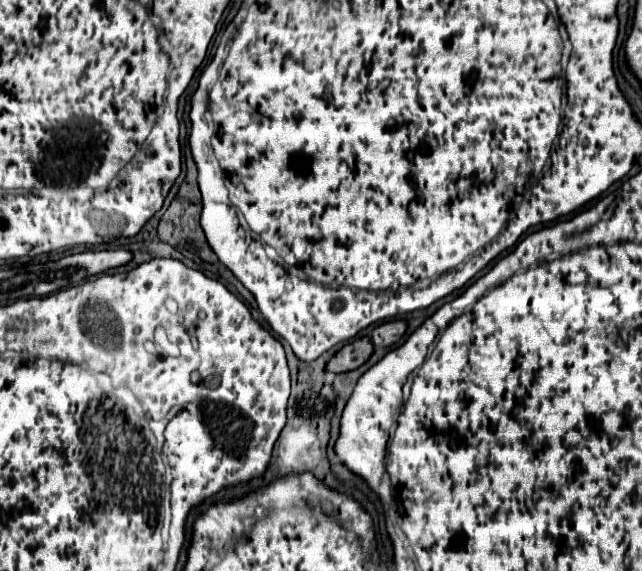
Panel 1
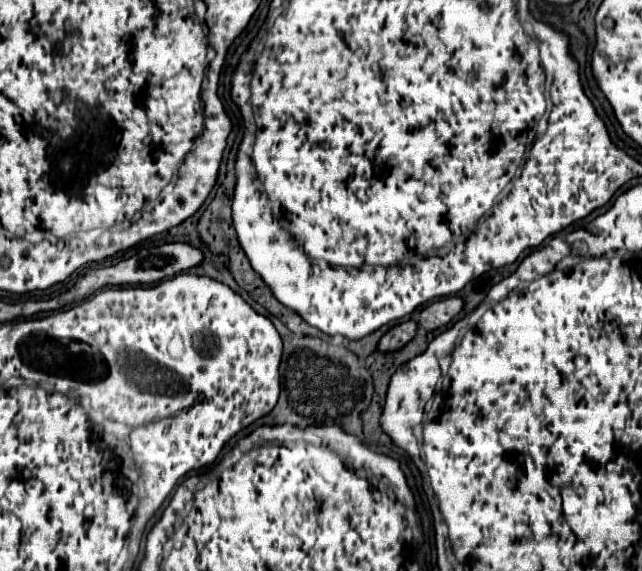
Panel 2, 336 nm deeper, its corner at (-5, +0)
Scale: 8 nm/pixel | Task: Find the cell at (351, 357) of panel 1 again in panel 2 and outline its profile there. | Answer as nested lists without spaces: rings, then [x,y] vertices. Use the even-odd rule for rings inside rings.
[[[405,321],[405,323],[399,323],[399,325],[391,327],[381,337],[381,341],[377,343],[377,351],[389,353],[389,351],[401,349],[405,343],[409,343],[415,337],[415,331],[417,331],[417,323],[415,321]]]

